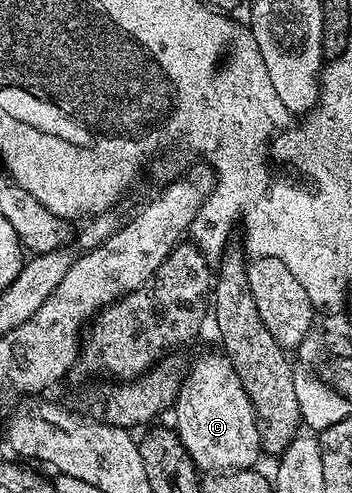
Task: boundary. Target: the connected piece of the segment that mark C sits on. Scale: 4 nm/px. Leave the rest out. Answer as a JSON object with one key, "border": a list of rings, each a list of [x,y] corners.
{"border":[[[204,355],[193,365],[192,372],[183,376],[175,411],[174,430],[201,472],[247,471],[262,459],[254,405],[227,355]]]}

